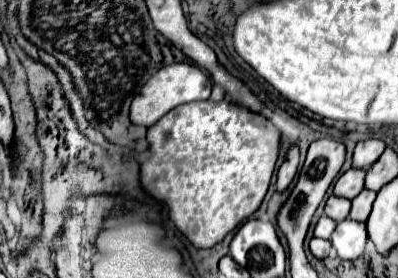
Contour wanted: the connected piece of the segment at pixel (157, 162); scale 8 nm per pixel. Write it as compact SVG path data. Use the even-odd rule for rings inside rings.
M190 102L170 110L158 124L150 126L148 142L152 156L142 162L142 184L156 200L168 204L170 220L196 248L212 248L260 208L278 162L280 140L280 130L268 118L236 102Z

